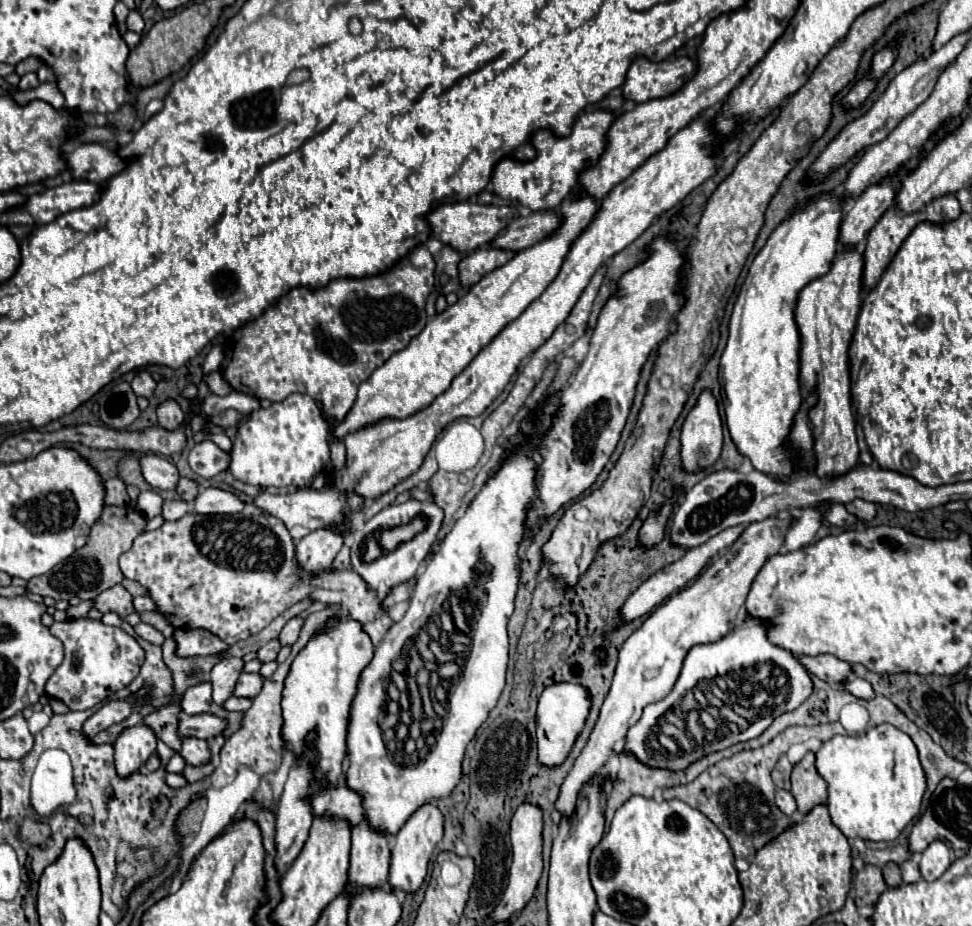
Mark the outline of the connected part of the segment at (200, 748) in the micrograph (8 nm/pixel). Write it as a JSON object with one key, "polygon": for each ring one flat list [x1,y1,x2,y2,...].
{"polygon":[[184,738,180,754,192,766,200,766,200,764,206,764,210,760,208,744,204,740,200,740,200,738]]}

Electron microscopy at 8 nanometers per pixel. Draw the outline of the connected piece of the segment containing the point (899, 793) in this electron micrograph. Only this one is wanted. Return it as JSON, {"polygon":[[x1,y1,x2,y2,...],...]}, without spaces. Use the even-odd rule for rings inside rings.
{"polygon":[[880,724,860,736,834,736,816,752,816,770,828,784,828,812,850,838,890,842,918,814,924,796,924,770,908,734]]}

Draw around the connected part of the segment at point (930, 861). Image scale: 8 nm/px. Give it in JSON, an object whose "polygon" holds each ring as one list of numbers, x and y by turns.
{"polygon":[[932,842,920,858,920,874,924,880,938,880,950,866,950,850,944,842]]}

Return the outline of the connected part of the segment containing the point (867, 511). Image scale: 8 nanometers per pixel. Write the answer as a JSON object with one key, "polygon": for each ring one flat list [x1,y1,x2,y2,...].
{"polygon":[[860,498,846,504,846,510,852,512,860,520,872,520,876,516,876,506,872,502,866,502,866,500,860,500]]}

